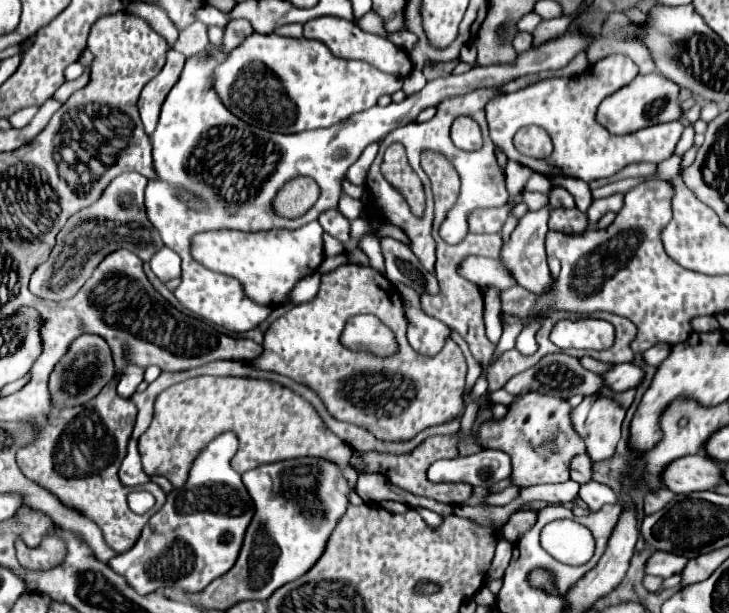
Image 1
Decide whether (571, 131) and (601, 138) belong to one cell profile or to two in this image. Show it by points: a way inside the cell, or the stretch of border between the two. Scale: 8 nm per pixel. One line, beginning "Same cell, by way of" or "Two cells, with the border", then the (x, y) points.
Same cell, by way of (587, 133)

